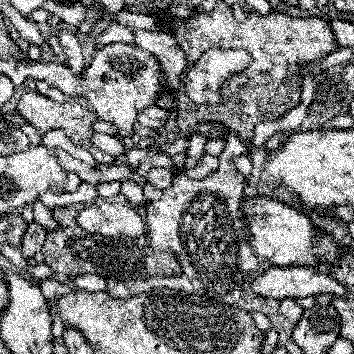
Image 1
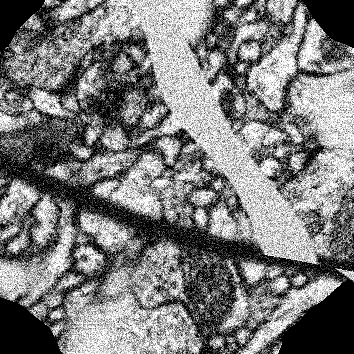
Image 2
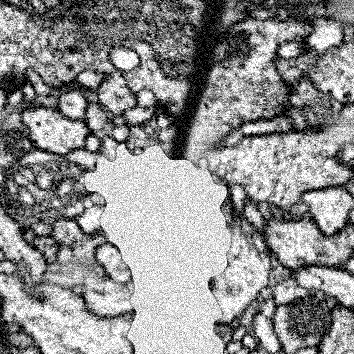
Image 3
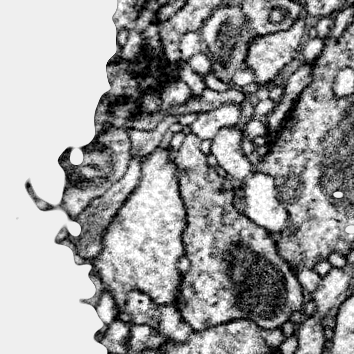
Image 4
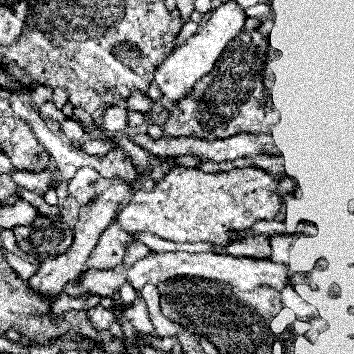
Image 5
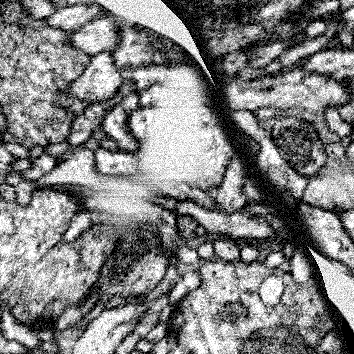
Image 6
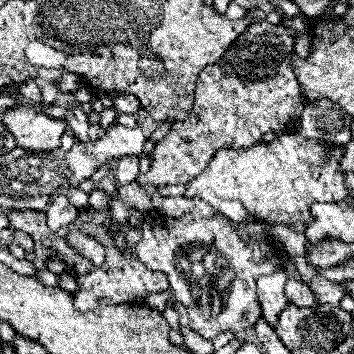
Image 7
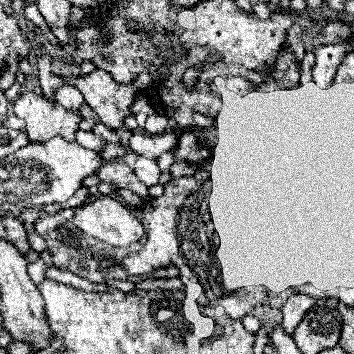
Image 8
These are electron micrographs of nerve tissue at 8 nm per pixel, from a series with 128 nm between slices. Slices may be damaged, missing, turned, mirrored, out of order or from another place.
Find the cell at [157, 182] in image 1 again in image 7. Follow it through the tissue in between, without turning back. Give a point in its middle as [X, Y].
[129, 167]

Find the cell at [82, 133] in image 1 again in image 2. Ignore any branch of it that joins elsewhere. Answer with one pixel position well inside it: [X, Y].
[309, 96]

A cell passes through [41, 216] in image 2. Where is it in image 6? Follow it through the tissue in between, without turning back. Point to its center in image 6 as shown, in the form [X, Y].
[97, 81]

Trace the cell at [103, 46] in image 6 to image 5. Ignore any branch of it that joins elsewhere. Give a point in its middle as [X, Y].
[297, 305]

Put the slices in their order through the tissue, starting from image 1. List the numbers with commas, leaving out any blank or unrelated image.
1, 8, 3, 7, 4, 2, 5, 6

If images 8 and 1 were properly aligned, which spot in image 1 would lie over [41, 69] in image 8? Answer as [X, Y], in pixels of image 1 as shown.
[41, 69]

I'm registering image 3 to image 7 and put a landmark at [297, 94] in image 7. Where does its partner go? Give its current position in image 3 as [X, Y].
[280, 89]

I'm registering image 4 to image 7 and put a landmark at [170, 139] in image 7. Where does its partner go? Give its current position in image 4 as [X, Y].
[215, 184]

